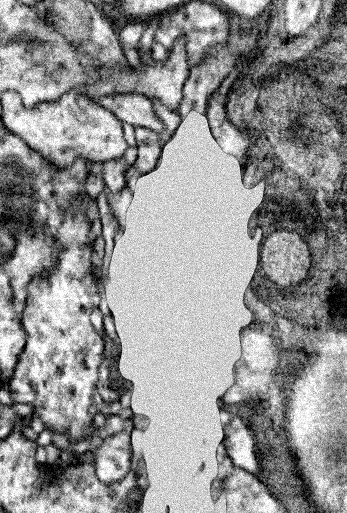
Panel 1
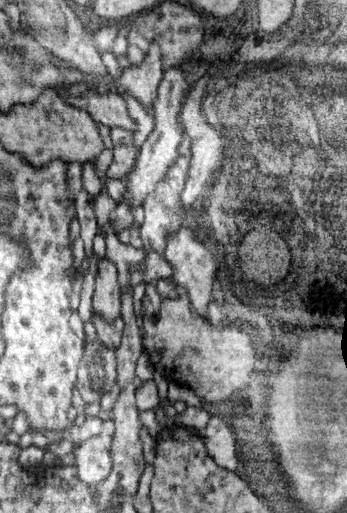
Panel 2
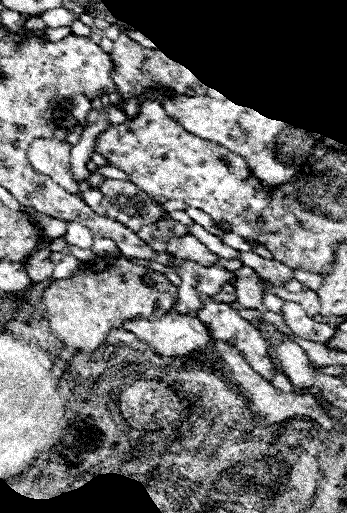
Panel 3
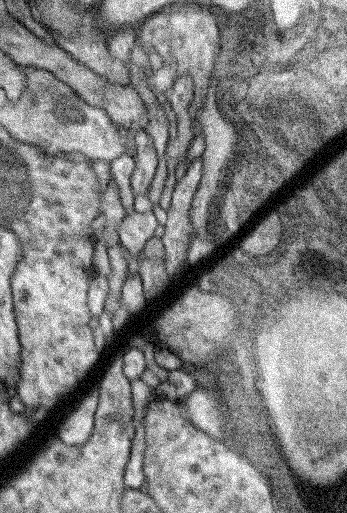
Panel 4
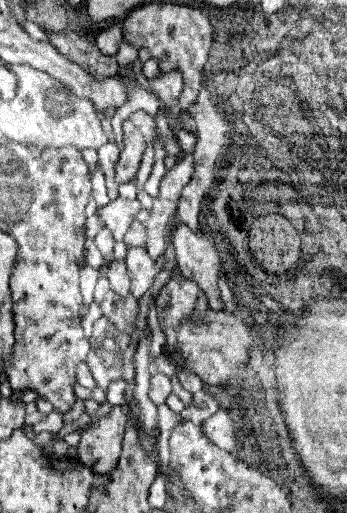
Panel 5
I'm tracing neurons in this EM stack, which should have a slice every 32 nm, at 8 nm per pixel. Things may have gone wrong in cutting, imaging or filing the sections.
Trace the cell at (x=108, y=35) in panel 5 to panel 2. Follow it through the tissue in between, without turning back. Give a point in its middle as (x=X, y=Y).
(x=104, y=38)

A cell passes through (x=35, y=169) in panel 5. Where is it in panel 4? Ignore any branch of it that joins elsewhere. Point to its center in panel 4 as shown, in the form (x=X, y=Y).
(x=42, y=198)

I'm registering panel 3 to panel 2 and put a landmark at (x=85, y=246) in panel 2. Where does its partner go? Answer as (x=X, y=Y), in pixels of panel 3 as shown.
(x=242, y=250)

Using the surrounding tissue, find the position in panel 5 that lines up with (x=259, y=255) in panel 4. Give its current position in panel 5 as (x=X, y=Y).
(x=278, y=272)

